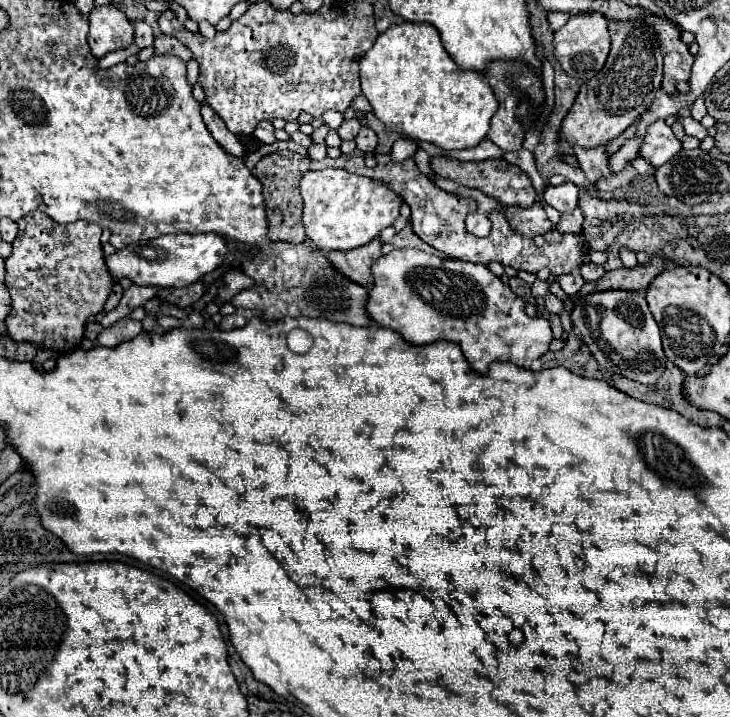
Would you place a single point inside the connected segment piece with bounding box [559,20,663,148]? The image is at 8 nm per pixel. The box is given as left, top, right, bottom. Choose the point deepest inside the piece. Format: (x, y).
(608, 104)

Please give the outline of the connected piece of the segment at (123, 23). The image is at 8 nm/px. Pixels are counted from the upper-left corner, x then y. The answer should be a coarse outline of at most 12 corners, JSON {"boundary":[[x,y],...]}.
{"boundary":[[113,4],[89,14],[97,58],[133,44],[133,26]]}

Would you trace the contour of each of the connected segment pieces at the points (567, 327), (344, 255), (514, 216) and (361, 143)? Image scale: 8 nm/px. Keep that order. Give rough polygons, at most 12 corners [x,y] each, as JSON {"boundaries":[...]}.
{"boundaries":[[[545,296],[545,308],[561,318],[563,330],[571,332],[565,304],[557,296]],[[373,240],[349,252],[331,252],[345,278],[373,286],[371,264],[381,256]],[[541,204],[507,208],[511,228],[535,238],[553,228]],[[361,128],[355,144],[363,152],[375,152],[377,134]]]}

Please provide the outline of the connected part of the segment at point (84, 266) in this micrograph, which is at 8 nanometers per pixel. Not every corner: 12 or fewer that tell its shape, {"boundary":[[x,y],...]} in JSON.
{"boundary":[[35,210],[5,260],[7,332],[73,352],[111,294],[101,226]]}

